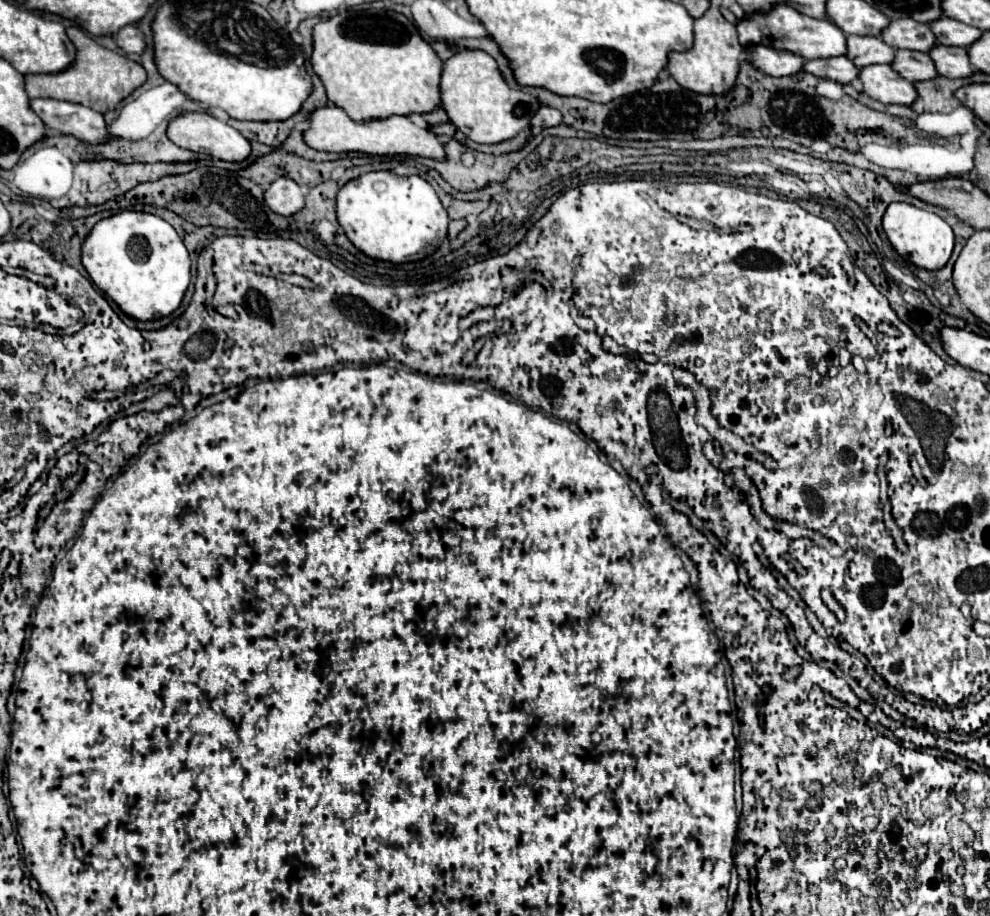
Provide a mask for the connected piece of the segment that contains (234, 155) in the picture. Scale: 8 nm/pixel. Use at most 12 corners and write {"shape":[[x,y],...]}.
{"shape":[[182,113],[168,123],[178,147],[242,161],[250,143],[210,113]]}

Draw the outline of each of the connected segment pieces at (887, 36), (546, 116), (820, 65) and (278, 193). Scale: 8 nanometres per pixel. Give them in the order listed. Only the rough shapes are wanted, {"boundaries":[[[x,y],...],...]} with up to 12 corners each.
{"boundaries":[[[894,19],[880,33],[896,49],[930,51],[936,39],[926,23]],[[540,107],[530,127],[540,131],[562,121],[558,109]],[[848,57],[812,59],[804,71],[816,77],[850,83],[858,67]],[[280,177],[264,191],[264,201],[278,215],[304,207],[298,183]]]}

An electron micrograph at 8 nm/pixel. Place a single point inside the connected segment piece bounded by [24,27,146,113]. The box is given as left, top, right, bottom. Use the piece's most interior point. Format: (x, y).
(98, 78)

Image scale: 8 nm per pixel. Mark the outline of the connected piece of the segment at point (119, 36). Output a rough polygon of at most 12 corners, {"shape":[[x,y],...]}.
{"shape":[[136,25],[122,27],[114,41],[124,53],[140,55],[144,39]]}

